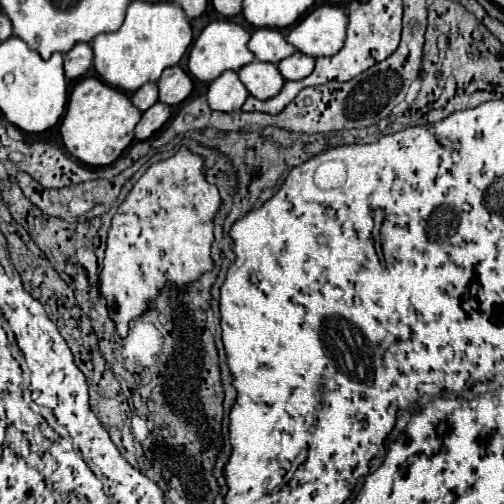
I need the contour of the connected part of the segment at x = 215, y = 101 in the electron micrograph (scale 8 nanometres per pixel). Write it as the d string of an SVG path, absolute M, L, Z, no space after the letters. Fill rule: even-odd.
M223 72L217 80L209 84L209 90L207 90L209 106L215 112L225 112L225 114L237 112L241 110L247 98L249 98L249 92L241 84L235 72Z

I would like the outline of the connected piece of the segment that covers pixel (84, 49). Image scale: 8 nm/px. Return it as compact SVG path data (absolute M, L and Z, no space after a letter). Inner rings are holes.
M75 44L65 54L65 78L67 80L81 78L91 68L91 62L93 62L91 46L89 44Z

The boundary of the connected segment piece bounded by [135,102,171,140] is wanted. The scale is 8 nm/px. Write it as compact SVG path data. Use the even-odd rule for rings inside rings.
M161 102L153 104L153 108L149 108L149 112L143 112L143 118L135 128L135 138L137 140L151 138L155 132L159 132L165 126L169 116L171 116L171 108L167 104L161 104Z

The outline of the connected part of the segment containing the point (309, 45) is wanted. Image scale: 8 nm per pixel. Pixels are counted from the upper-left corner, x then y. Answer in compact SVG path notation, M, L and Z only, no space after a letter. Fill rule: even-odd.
M323 4L309 12L289 32L287 40L307 56L333 56L343 48L345 28L347 20L343 8L335 4Z

